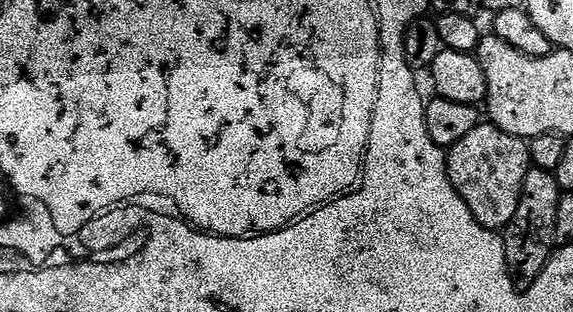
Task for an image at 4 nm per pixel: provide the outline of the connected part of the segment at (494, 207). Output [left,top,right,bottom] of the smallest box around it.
[447,121,531,232]

